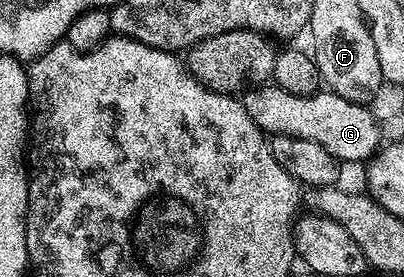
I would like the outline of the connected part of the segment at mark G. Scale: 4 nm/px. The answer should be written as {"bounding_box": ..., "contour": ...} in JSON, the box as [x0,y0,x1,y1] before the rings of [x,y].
{"bounding_box":[243,85,378,163],"contour":[[[257,85],[246,90],[243,102],[251,121],[270,136],[290,135],[291,137],[307,137],[307,141],[319,141],[327,153],[349,163],[368,160],[378,148],[377,123],[368,111],[369,107],[350,103],[330,89],[322,89],[315,95],[299,97],[295,93],[287,93],[276,85]]]}

